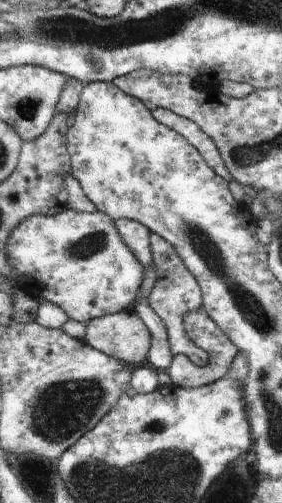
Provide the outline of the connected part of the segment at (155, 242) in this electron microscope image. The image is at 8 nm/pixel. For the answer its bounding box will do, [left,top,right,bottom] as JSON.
[148,232,208,366]

